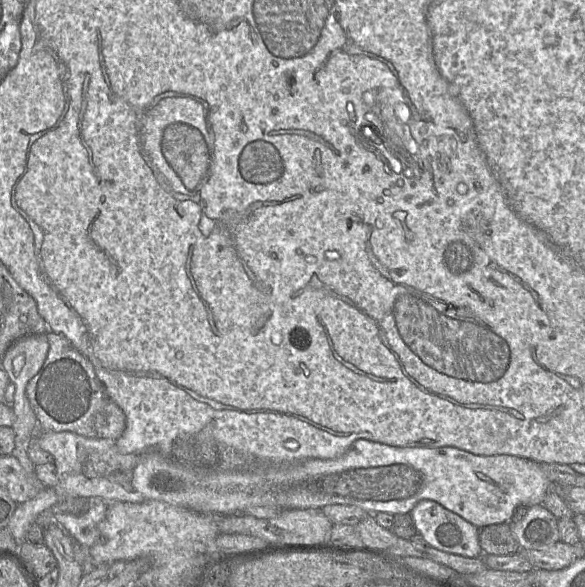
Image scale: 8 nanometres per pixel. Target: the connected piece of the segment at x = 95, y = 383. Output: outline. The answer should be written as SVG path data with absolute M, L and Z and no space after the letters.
M48 332L49 350L40 371L28 382L26 395L43 432L73 432L116 441L126 428L122 409L113 402L90 361L62 334Z

